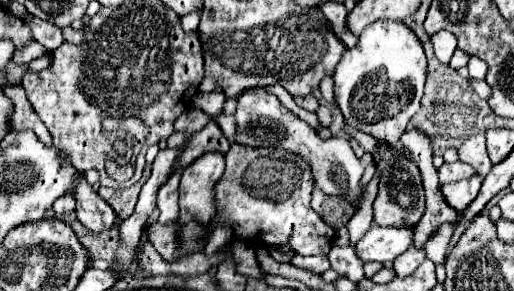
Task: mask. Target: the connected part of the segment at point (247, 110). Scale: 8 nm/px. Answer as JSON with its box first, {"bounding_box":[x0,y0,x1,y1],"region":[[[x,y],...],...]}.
{"bounding_box":[234,87,364,209],"region":[[[252,87],[238,95],[234,119],[236,119],[234,143],[244,145],[244,147],[266,147],[266,141],[268,141],[268,145],[272,145],[272,147],[280,147],[280,149],[298,153],[300,157],[304,157],[306,163],[312,165],[314,181],[324,193],[344,197],[354,205],[354,209],[360,209],[360,201],[364,197],[364,189],[360,187],[360,179],[364,175],[364,165],[354,155],[354,151],[346,139],[332,137],[332,139],[322,141],[314,129],[310,129],[304,121],[300,121],[296,115],[292,115],[276,99],[276,95],[268,93],[264,87]]]}

